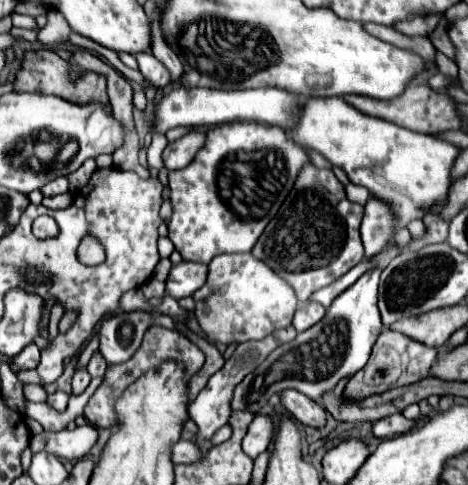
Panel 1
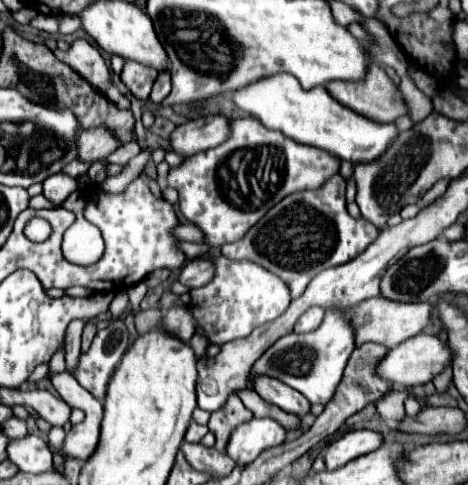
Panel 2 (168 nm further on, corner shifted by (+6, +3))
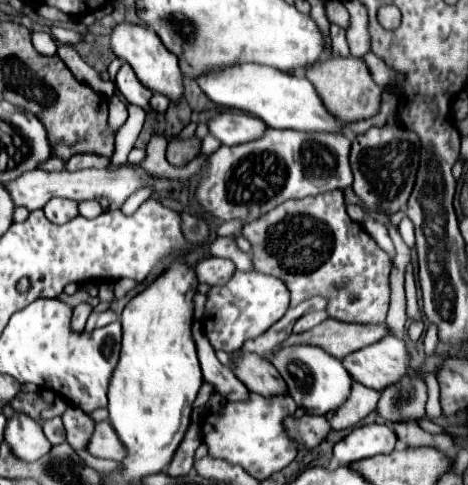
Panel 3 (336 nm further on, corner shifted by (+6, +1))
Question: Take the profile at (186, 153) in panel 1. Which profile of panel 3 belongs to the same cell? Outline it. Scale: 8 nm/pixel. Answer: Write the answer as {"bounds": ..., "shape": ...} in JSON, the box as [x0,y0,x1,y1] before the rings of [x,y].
{"bounds":[209,113,267,145],"shape":[[[221,113],[209,121],[211,135],[215,135],[223,145],[239,145],[257,139],[267,131],[267,125],[245,113]]]}

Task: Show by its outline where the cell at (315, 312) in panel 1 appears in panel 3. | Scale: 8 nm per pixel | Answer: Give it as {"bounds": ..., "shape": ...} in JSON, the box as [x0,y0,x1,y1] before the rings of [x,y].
{"bounds":[293,311,327,333],"shape":[[[309,311],[305,313],[293,327],[293,333],[303,333],[303,331],[309,331],[311,327],[319,325],[321,321],[327,319],[327,311]]]}

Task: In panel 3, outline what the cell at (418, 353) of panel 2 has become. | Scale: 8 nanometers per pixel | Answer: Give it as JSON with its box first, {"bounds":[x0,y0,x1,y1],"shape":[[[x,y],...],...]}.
{"bounds":[341,335,409,391],"shape":[[[385,335],[385,339],[363,347],[363,351],[349,353],[341,363],[353,381],[369,389],[383,391],[383,387],[405,375],[409,367],[409,353],[401,337]]]}

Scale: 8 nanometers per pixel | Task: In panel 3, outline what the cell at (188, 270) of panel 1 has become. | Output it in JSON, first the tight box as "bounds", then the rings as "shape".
{"bounds":[197,257,235,285],"shape":[[[209,257],[205,261],[201,261],[197,267],[197,277],[199,283],[209,283],[209,285],[223,285],[227,283],[233,273],[235,273],[235,265],[229,259],[221,259],[221,257]]]}

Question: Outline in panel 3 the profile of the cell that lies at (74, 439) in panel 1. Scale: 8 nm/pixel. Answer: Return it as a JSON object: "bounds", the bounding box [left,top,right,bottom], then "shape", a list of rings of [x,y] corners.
{"bounds":[89,421,125,461],"shape":[[[103,421],[103,423],[97,423],[95,425],[95,433],[91,437],[91,443],[89,443],[89,453],[97,455],[97,457],[103,457],[103,459],[113,459],[113,461],[121,461],[125,459],[125,447],[123,443],[119,441],[113,425],[109,421]]]}

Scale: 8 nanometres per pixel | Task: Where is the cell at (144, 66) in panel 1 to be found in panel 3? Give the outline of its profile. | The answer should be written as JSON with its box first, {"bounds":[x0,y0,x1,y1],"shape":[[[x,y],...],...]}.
{"bounds":[117,65,151,109],"shape":[[[121,65],[119,73],[117,73],[117,89],[121,91],[121,95],[127,99],[127,103],[139,105],[143,109],[147,109],[149,99],[151,99],[151,91],[147,87],[143,87],[137,79],[137,75],[133,73],[131,65]]]}

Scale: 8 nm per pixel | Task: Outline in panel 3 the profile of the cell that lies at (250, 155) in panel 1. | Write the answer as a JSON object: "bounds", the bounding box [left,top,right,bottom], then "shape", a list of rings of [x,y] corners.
{"bounds":[197,129,353,223],"shape":[[[267,129],[267,133],[257,141],[249,141],[233,147],[225,147],[225,145],[219,147],[209,157],[209,167],[197,187],[197,199],[207,213],[211,213],[221,221],[237,217],[249,223],[287,199],[303,199],[333,189],[343,191],[353,183],[353,175],[349,167],[349,147],[351,147],[351,139],[343,133],[305,133],[293,129],[285,129],[285,131]]]}

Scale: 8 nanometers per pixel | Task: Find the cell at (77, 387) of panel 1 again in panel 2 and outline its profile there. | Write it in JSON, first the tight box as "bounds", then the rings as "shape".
{"bounds":[67,319,85,373],"shape":[[[75,319],[67,327],[67,371],[73,373],[81,355],[81,331],[85,327],[83,319]]]}

